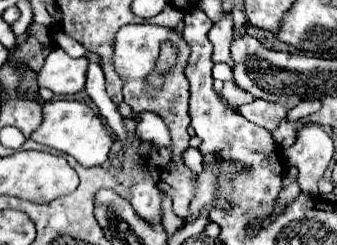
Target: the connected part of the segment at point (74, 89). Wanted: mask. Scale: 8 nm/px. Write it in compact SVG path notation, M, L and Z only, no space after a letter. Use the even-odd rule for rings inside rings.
M61 47L53 49L45 59L43 69L37 73L39 87L51 89L55 95L73 95L85 89L87 75L87 57L73 59Z

